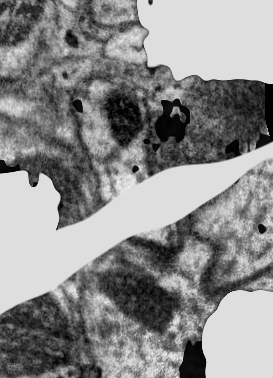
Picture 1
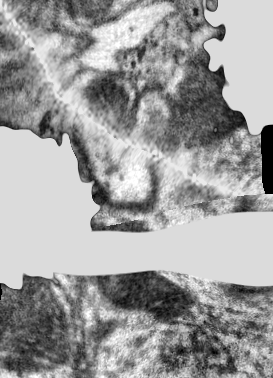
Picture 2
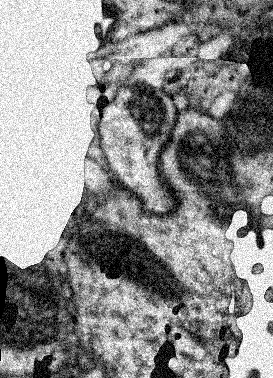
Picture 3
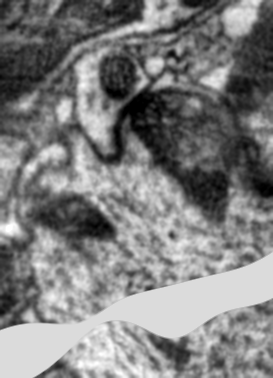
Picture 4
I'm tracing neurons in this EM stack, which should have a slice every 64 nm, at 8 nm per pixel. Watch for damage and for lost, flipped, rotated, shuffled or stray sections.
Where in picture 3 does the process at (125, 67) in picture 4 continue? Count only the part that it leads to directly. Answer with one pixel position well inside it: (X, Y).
(136, 126)

